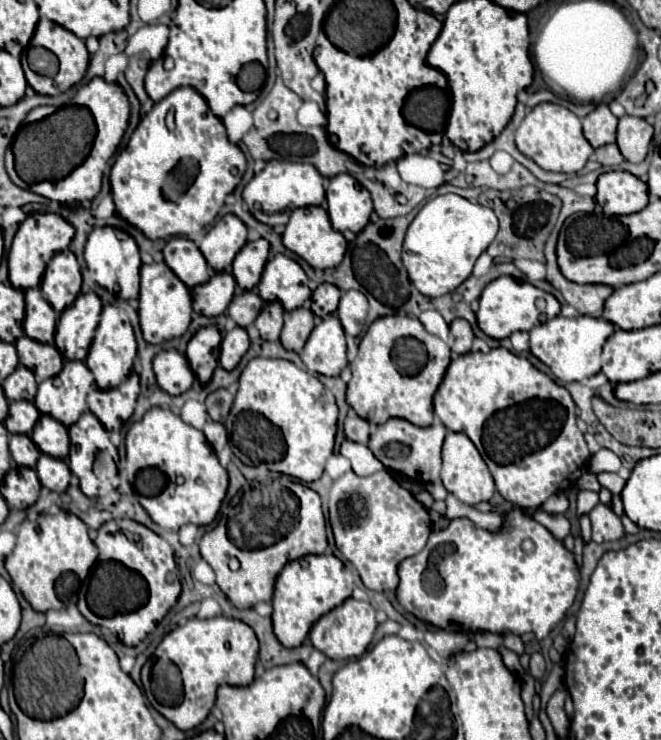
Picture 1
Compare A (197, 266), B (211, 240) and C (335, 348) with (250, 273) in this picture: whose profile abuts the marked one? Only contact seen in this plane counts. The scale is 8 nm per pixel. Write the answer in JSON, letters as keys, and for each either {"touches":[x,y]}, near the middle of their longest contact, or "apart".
{"A":"apart","B":{"touches":[236,254]},"C":"apart"}

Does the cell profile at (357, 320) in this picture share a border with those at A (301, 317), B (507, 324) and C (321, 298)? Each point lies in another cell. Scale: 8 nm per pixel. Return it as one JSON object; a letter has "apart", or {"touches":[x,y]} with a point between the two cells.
{"A":"apart","B":"apart","C":{"touches":[338,302]}}

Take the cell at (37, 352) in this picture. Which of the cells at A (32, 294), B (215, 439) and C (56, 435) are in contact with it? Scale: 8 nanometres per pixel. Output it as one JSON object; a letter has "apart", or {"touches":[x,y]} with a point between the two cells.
{"A":{"touches":[40,342]},"B":"apart","C":"apart"}

